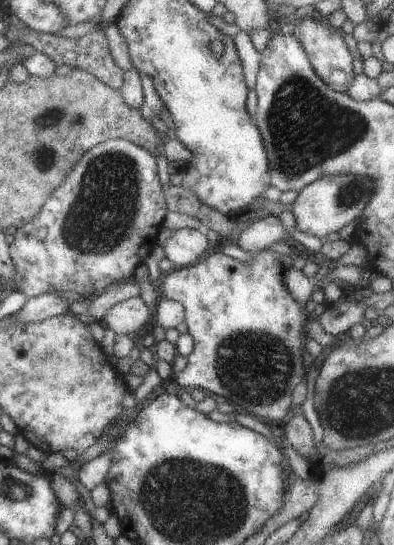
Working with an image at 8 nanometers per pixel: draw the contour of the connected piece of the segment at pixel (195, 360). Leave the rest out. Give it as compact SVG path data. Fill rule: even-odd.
M265 248L253 253L251 257L250 263L246 264L221 251L205 255L191 266L174 268L161 276L156 291L159 297L179 301L184 308L187 332L193 341L185 367L179 374L172 375L175 382L185 388L208 391L210 396L227 401L236 410L253 415L273 427L279 426L290 414L291 392L306 378L301 354L309 312L285 290L285 270L279 262L279 254Z

